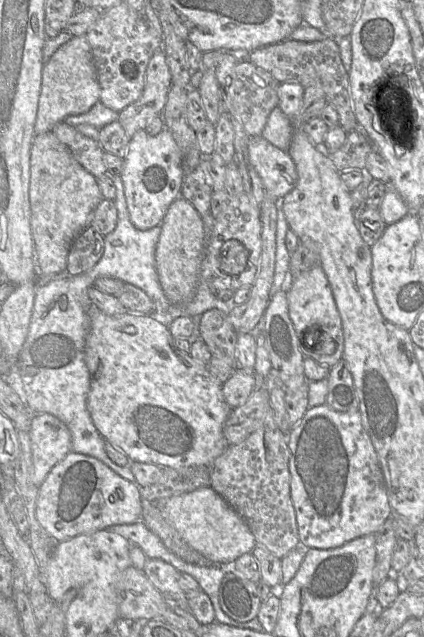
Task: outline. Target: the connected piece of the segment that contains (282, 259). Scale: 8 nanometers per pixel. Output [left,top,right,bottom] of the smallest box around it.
[270,208,290,298]

